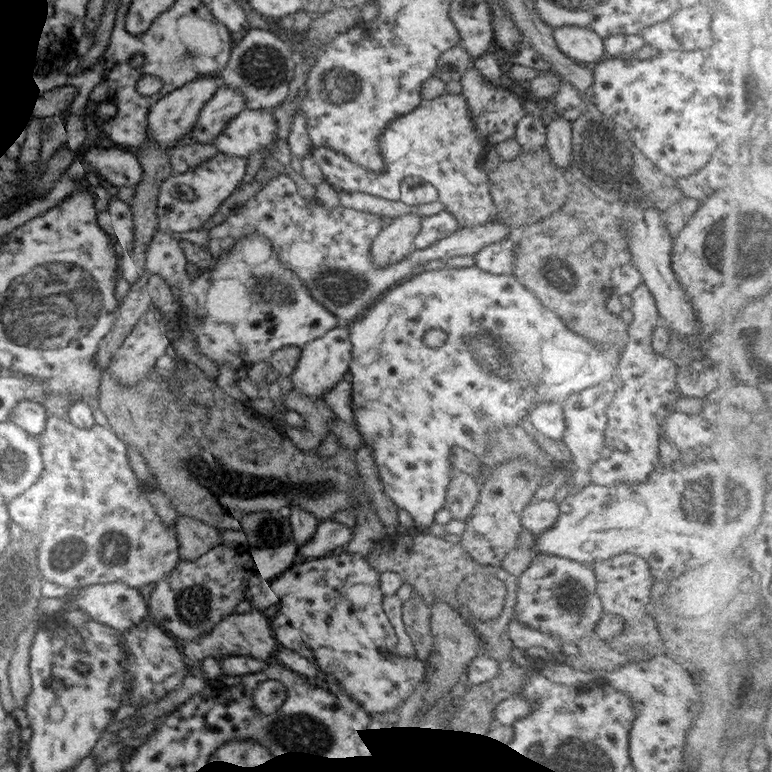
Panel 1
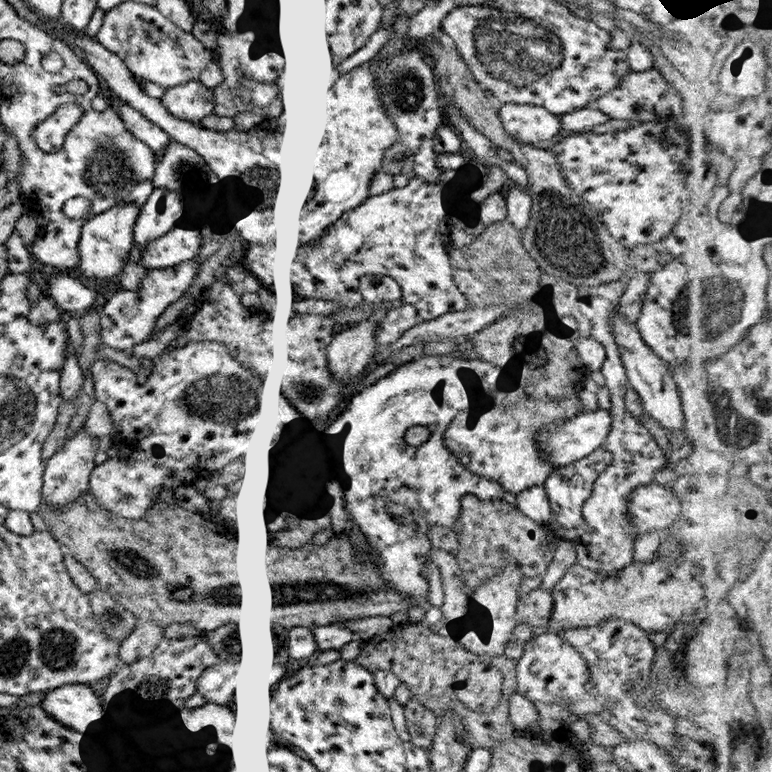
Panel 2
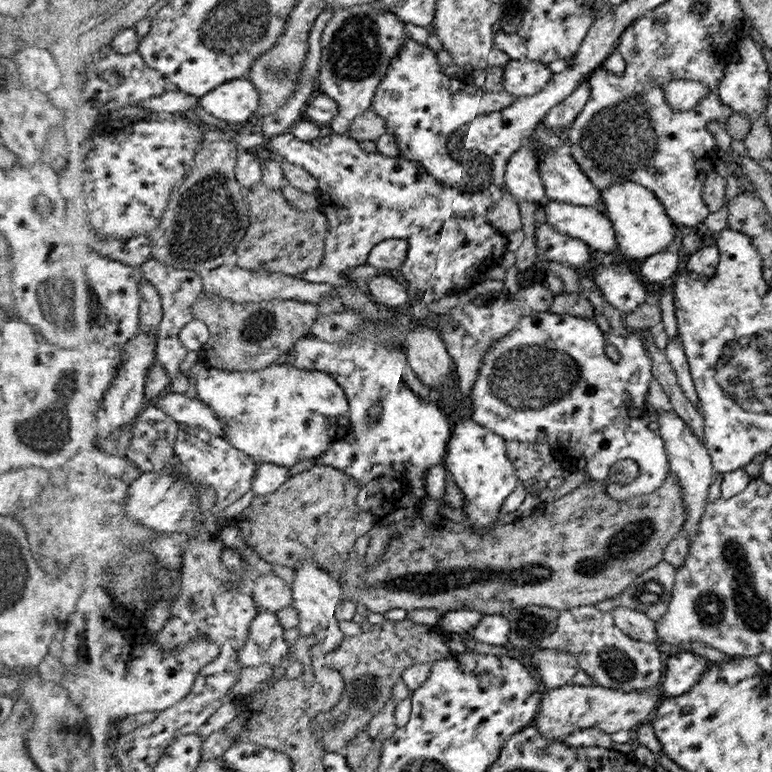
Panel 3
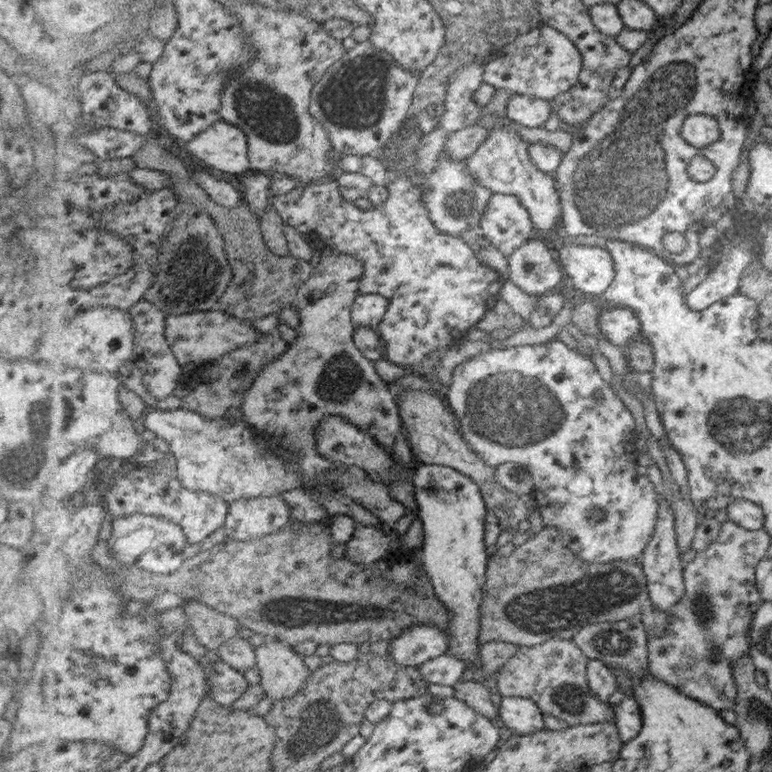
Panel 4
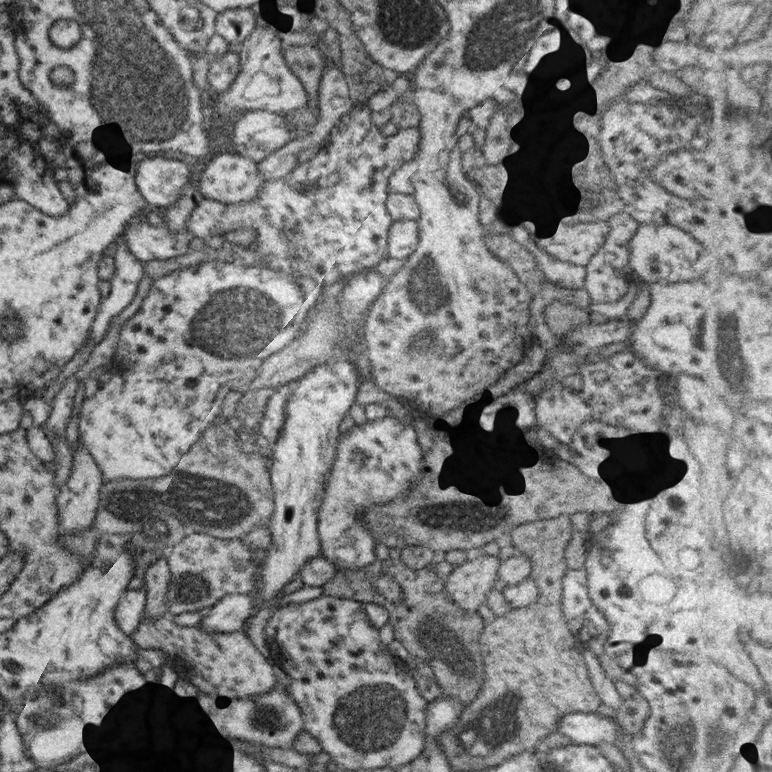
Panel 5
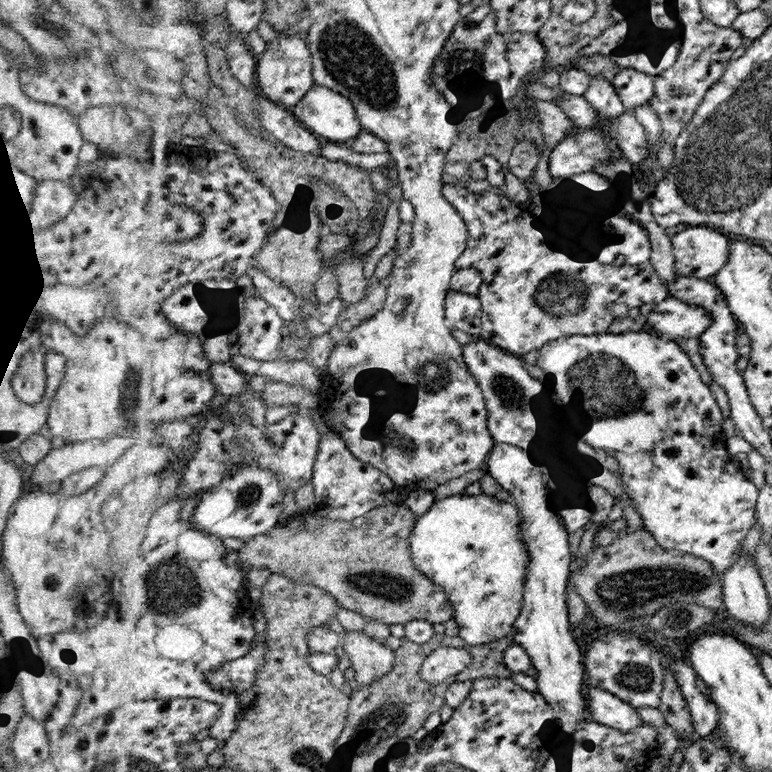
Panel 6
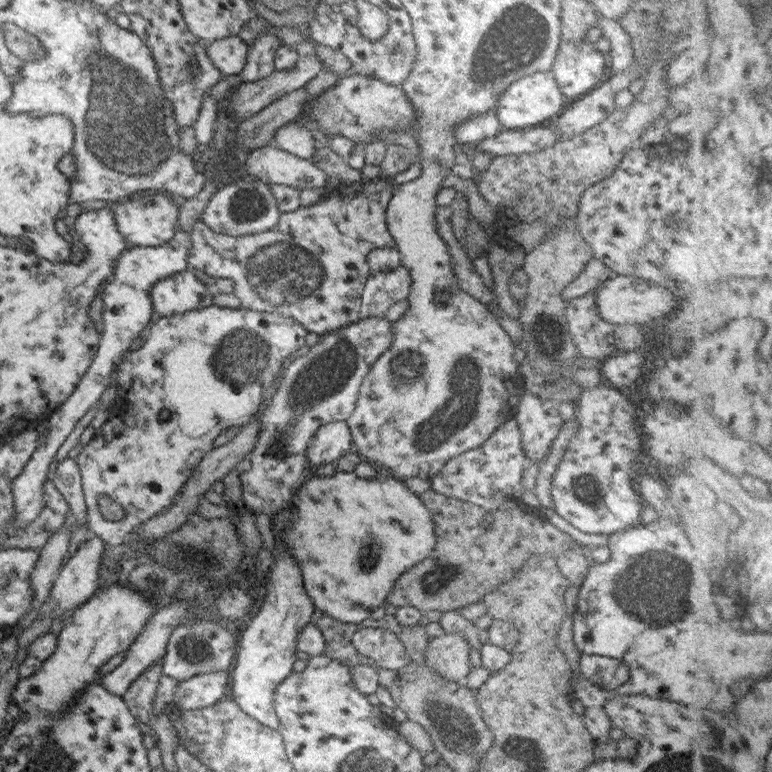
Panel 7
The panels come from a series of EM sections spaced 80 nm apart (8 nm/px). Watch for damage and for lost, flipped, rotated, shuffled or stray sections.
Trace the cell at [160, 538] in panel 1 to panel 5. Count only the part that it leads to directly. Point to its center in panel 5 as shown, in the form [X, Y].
[20, 494]

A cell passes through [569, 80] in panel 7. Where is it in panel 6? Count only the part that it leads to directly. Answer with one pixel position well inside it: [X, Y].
[283, 73]

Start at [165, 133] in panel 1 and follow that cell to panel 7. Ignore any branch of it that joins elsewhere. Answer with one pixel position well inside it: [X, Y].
[14, 335]

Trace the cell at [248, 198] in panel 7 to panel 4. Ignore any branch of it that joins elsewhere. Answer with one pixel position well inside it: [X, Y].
[532, 267]

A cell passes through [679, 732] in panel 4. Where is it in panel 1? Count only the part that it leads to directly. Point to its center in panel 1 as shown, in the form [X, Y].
[77, 679]

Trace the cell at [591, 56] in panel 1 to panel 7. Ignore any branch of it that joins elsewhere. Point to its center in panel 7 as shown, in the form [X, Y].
[529, 102]

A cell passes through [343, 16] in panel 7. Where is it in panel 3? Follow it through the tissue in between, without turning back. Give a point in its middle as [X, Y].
[359, 45]

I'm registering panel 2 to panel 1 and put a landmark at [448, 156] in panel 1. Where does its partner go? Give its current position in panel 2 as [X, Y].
[407, 249]

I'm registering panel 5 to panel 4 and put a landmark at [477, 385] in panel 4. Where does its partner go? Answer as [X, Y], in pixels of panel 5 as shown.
[275, 302]

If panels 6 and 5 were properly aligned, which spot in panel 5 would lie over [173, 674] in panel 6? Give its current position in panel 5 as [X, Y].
[658, 623]

